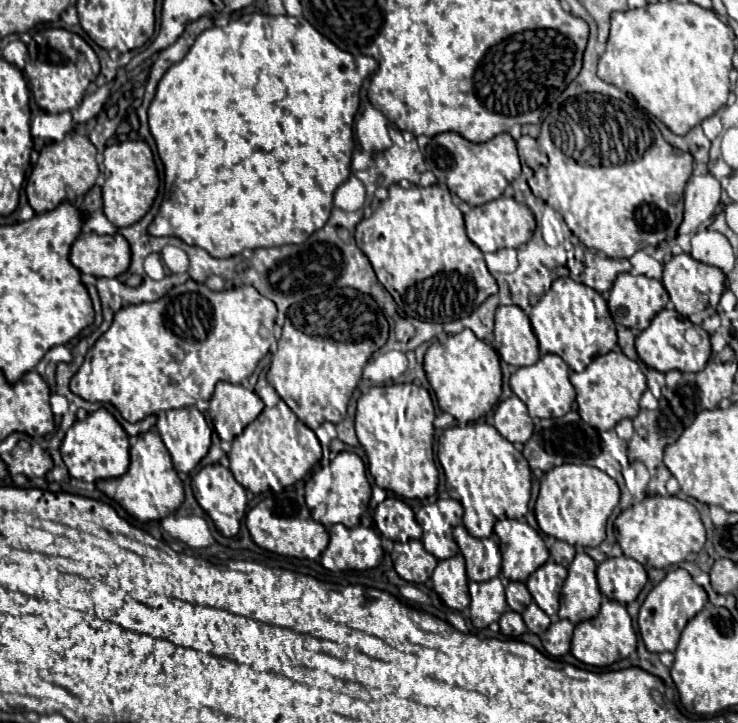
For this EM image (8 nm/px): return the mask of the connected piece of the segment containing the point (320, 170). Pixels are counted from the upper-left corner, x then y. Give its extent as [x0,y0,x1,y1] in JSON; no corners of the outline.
[148,13,362,258]

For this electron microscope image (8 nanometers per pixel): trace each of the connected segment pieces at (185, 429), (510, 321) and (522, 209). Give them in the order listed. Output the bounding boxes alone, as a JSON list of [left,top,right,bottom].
[[156,408,212,472],[494,306,540,368],[464,198,534,254]]

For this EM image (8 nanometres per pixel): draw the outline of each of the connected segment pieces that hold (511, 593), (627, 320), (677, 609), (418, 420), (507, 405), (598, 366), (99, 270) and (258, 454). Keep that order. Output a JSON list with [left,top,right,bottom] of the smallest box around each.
[[506,582,532,612],[608,274,668,330],[638,568,708,652],[356,384,436,500],[494,396,534,442],[570,352,646,430],[70,232,128,278],[228,400,322,494]]

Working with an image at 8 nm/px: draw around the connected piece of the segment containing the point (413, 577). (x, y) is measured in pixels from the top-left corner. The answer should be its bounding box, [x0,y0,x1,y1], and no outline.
[390,540,438,584]

